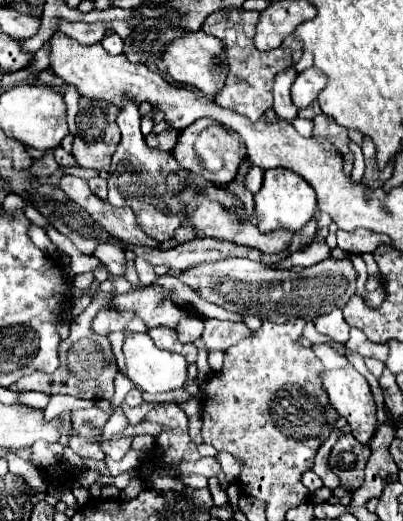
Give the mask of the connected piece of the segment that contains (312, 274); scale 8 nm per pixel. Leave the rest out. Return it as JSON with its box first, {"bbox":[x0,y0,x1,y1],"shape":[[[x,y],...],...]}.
{"bbox":[179,257,357,319],"shape":[[[347,257],[325,259],[303,269],[301,273],[271,269],[251,259],[223,259],[187,269],[179,275],[179,279],[195,289],[203,299],[225,307],[227,311],[249,313],[259,319],[267,319],[271,315],[313,319],[317,315],[329,313],[333,307],[345,307],[347,301],[357,293],[357,271]]]}

